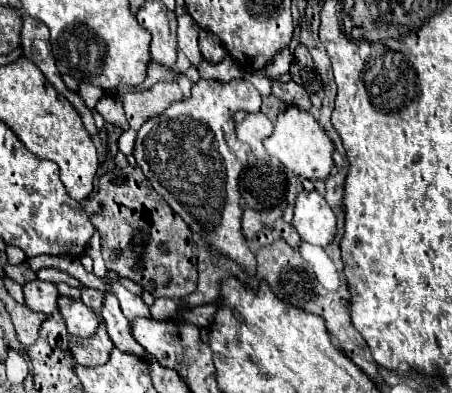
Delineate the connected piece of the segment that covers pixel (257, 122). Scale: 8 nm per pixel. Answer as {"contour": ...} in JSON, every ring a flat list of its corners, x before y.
{"contour":[[256,112,256,114,246,114,244,122,240,122,236,126,236,136,240,142,248,144,252,154,260,160,268,160,268,154,262,146,262,140,272,134,272,122,262,114,262,112]]}

